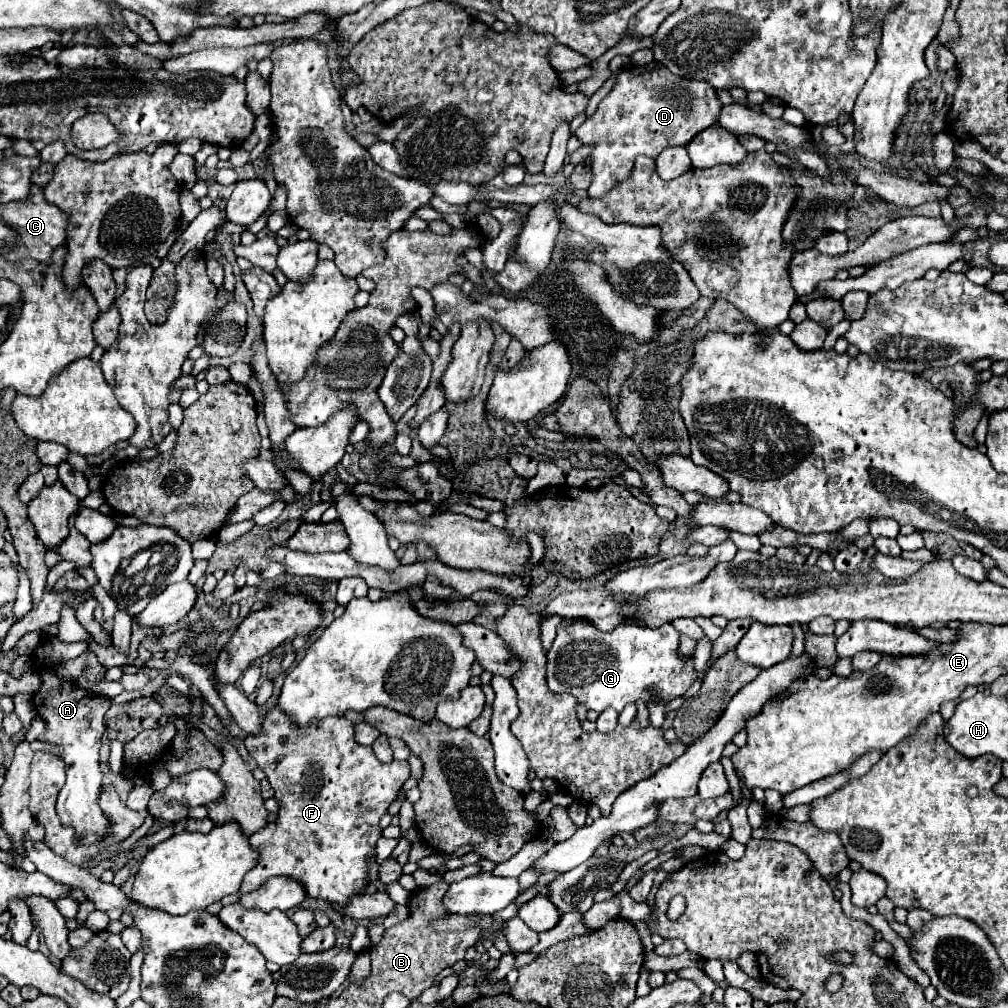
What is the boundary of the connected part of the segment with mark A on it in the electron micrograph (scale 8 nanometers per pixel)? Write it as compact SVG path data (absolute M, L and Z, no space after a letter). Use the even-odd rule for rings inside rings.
M33 654L33 664L41 678L41 688L37 694L33 694L33 706L37 714L43 718L43 722L47 724L45 732L37 740L59 746L61 758L65 760L65 766L67 766L67 782L63 790L59 792L57 814L65 824L75 828L79 842L85 842L85 846L97 844L111 830L111 824L105 822L105 814L101 812L97 804L99 784L103 778L99 770L99 744L105 730L103 716L111 706L111 698L87 692L79 688L77 682L73 680L59 678L55 674L57 664L45 662L45 658L39 658Z

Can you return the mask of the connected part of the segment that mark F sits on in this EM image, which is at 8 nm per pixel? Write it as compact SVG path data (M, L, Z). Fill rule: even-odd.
M277 706L267 710L261 734L247 736L245 746L257 766L267 774L267 780L275 790L279 812L275 824L249 836L249 842L261 854L261 860L245 874L241 892L247 894L257 890L271 876L291 876L305 886L307 896L327 900L329 904L345 904L351 896L361 894L369 884L367 856L375 850L375 842L381 838L379 820L399 794L401 786L409 780L409 762L393 760L391 764L383 764L377 760L371 748L355 742L353 724L343 716L325 718L321 726L297 726L289 722L289 716L285 716L283 710L277 710Z

